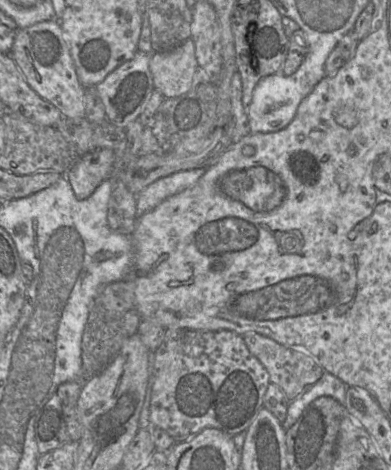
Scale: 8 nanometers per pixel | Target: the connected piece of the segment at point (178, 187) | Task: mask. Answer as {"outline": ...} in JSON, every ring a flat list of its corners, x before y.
{"outline":[[206,168,179,171,162,177,145,187,137,195,138,217,152,210,166,198,194,185,205,173]]}

